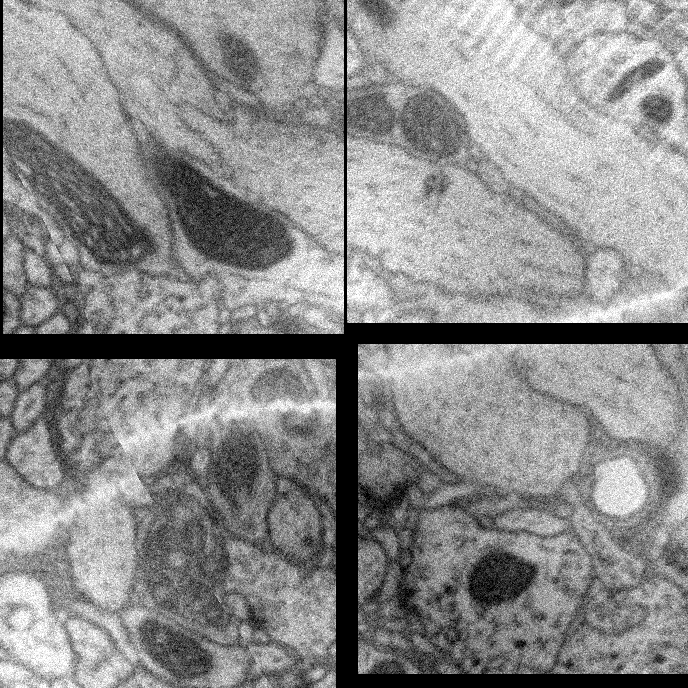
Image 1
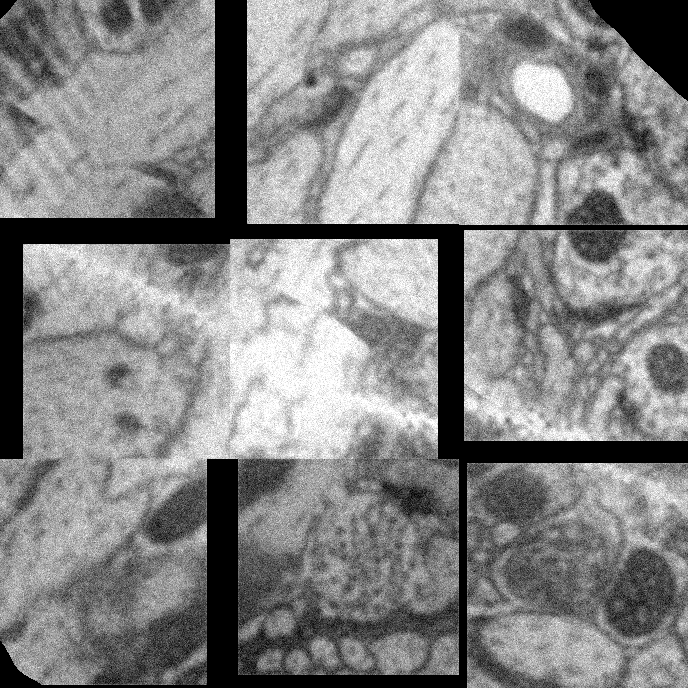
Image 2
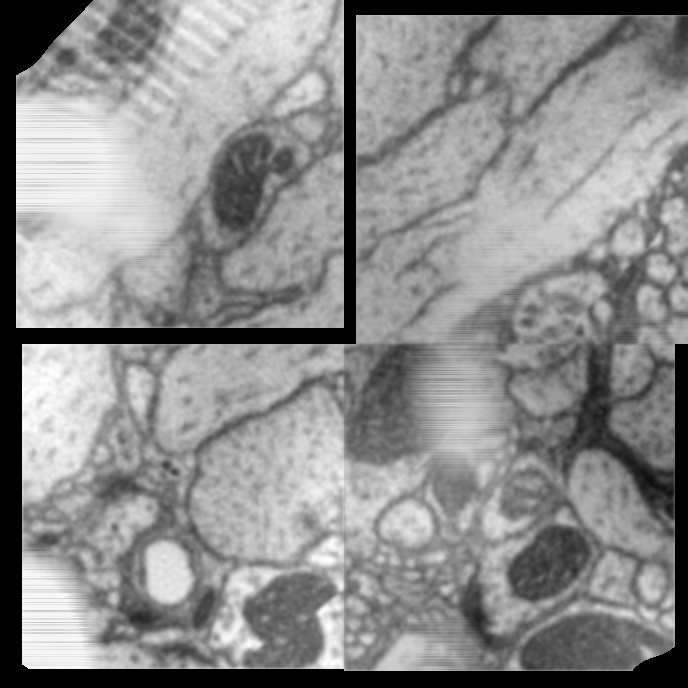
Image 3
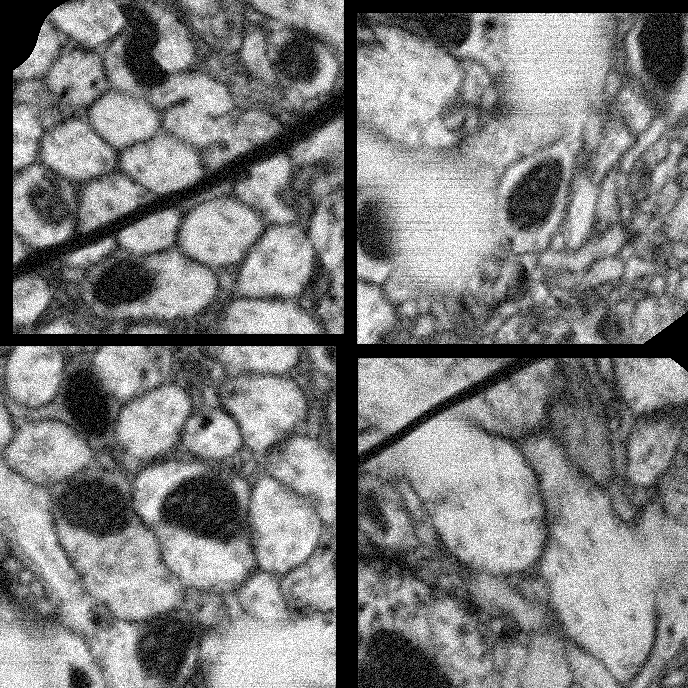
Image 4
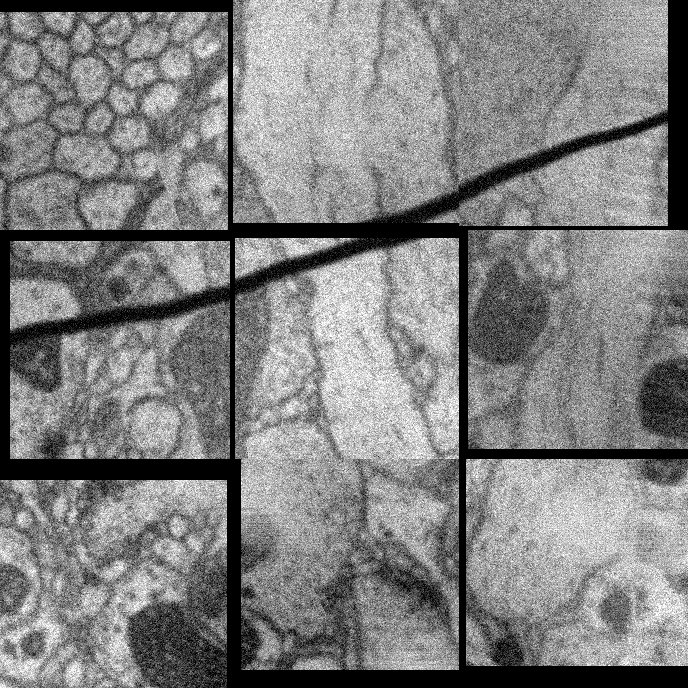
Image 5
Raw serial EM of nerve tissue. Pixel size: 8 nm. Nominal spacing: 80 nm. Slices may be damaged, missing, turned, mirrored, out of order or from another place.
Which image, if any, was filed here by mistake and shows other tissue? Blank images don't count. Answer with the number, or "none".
4

